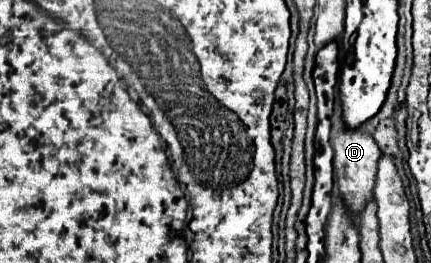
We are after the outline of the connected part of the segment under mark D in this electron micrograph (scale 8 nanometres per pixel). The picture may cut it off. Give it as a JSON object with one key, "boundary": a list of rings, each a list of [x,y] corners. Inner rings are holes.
{"boundary":[[[336,93],[336,101],[334,101],[334,115],[332,115],[330,121],[332,121],[330,143],[332,143],[332,149],[334,149],[334,171],[336,171],[336,177],[338,177],[338,191],[344,199],[344,203],[348,205],[348,209],[352,213],[360,213],[364,209],[366,201],[370,201],[374,197],[372,189],[374,189],[376,161],[382,155],[382,151],[376,145],[374,137],[370,137],[370,133],[366,133],[362,127],[350,129],[350,127],[344,125],[338,93]]]}

